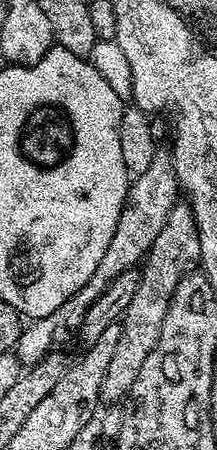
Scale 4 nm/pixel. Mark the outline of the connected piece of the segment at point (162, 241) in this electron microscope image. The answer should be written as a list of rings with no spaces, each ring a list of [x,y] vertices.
[[[177,201],[174,209],[170,209],[170,217],[166,217],[166,225],[162,225],[162,233],[158,233],[154,245],[150,245],[142,263],[137,292],[123,313],[118,349],[114,349],[114,357],[110,357],[110,369],[104,379],[102,395],[105,400],[118,401],[114,399],[123,400],[127,396],[128,390],[134,385],[134,377],[138,377],[138,369],[142,369],[142,361],[146,361],[150,349],[154,349],[158,341],[162,317],[166,315],[168,302],[178,281],[199,258],[200,242],[196,218],[187,202]]]

